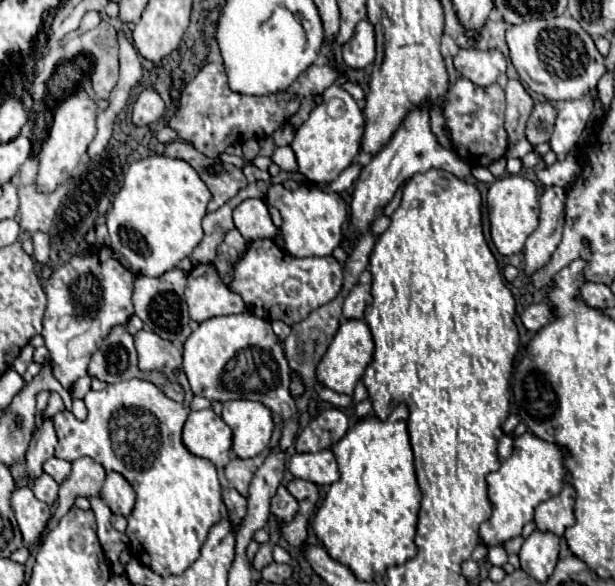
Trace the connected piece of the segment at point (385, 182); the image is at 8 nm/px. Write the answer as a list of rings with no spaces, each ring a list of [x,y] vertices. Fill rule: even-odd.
[[[424,101],[418,107],[414,107],[402,121],[400,129],[392,135],[392,139],[372,157],[372,161],[362,169],[352,195],[352,221],[348,229],[348,237],[356,235],[356,231],[368,231],[370,223],[382,215],[382,207],[388,205],[398,191],[400,185],[404,185],[412,175],[424,173],[428,169],[446,169],[454,173],[460,179],[472,177],[470,165],[464,163],[452,149],[444,149],[430,127],[430,109],[432,103]]]

